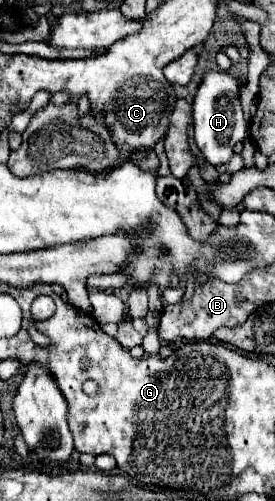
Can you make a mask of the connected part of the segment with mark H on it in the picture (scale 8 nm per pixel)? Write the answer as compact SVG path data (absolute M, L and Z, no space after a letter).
M212 70L204 76L204 80L196 92L196 98L194 98L196 144L202 152L202 156L206 158L206 162L210 162L212 166L228 164L234 154L234 146L248 138L248 124L242 116L238 90L240 90L240 82L234 74Z

